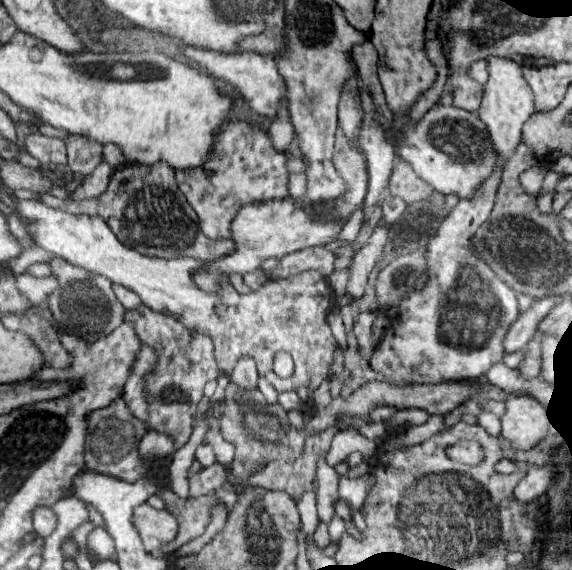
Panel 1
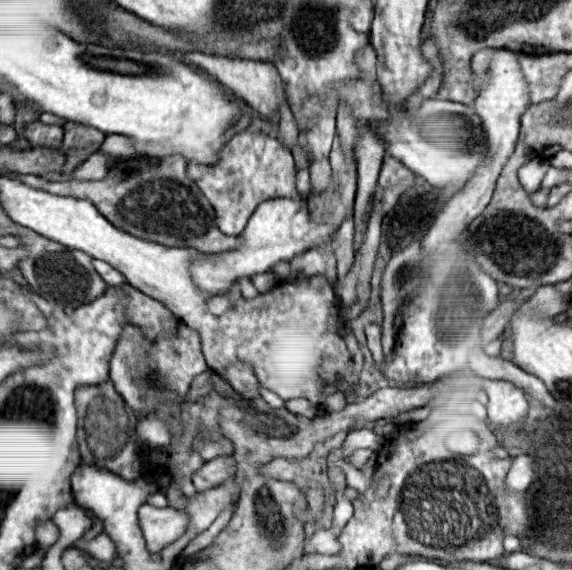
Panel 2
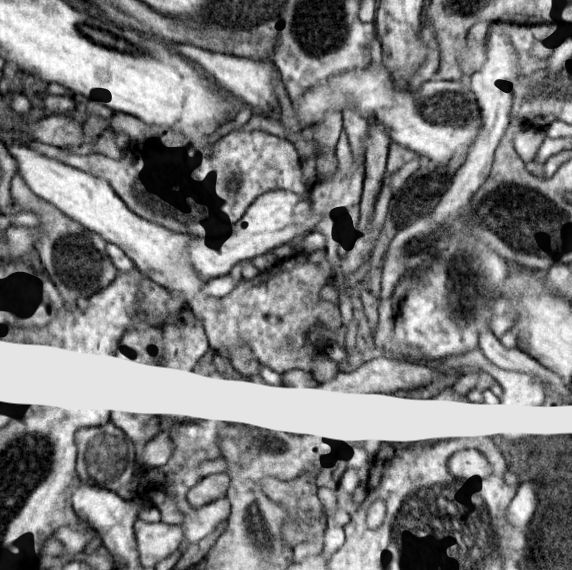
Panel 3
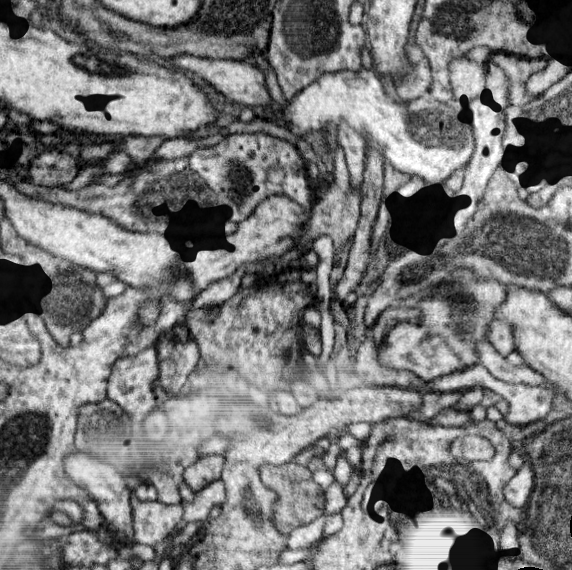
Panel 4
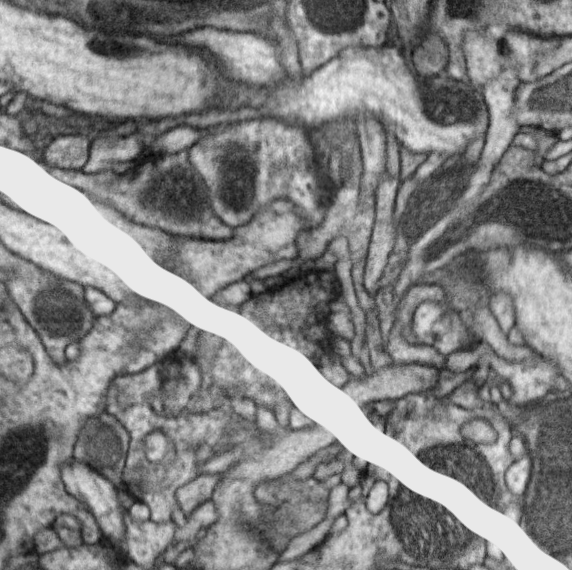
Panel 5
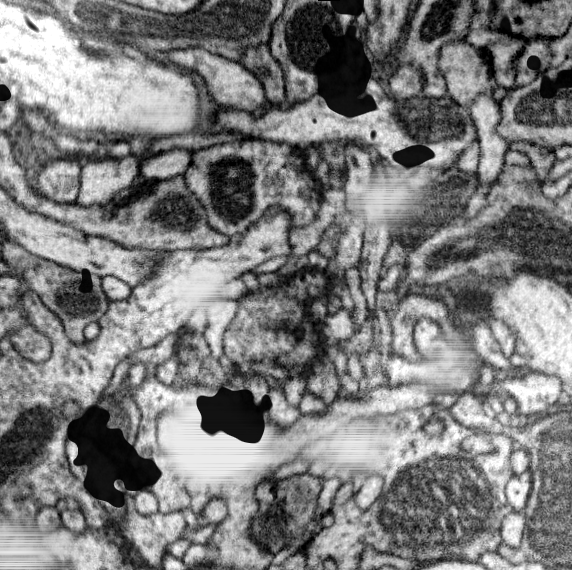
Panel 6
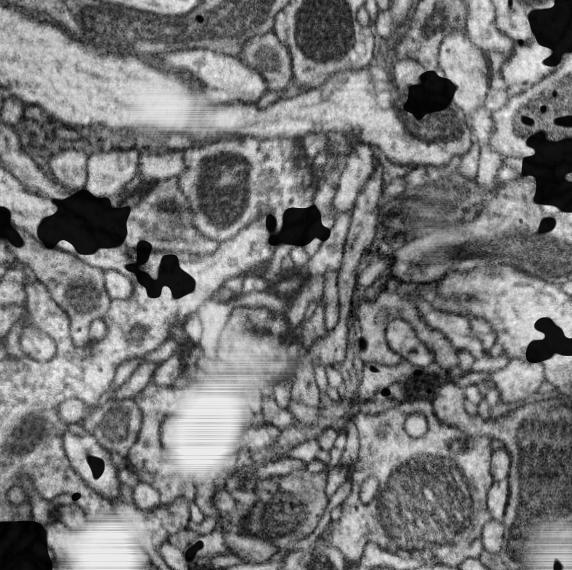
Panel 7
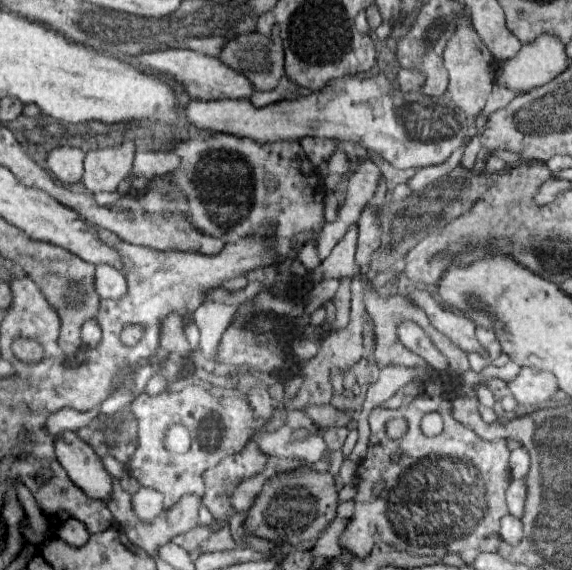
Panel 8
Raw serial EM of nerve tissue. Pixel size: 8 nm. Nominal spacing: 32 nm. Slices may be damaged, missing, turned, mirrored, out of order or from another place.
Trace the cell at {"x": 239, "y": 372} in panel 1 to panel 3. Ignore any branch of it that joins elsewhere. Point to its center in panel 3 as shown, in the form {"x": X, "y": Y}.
{"x": 245, "y": 364}

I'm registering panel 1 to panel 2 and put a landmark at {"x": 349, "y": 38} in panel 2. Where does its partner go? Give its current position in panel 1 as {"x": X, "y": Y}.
{"x": 348, "y": 33}

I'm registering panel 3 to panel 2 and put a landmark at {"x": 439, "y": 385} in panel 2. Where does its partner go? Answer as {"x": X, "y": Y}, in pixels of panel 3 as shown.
{"x": 445, "y": 367}

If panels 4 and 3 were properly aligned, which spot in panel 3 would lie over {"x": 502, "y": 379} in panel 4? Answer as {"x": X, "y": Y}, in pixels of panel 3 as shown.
{"x": 497, "y": 363}

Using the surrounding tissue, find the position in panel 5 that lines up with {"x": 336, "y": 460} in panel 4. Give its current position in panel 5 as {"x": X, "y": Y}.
{"x": 344, "y": 464}

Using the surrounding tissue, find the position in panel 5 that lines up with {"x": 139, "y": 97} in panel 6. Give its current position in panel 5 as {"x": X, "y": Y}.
{"x": 147, "y": 82}

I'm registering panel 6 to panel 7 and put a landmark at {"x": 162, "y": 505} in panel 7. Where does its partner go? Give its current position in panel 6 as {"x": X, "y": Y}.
{"x": 160, "y": 513}

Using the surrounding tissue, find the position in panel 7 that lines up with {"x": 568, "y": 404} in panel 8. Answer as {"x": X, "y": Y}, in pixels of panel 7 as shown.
{"x": 555, "y": 396}

